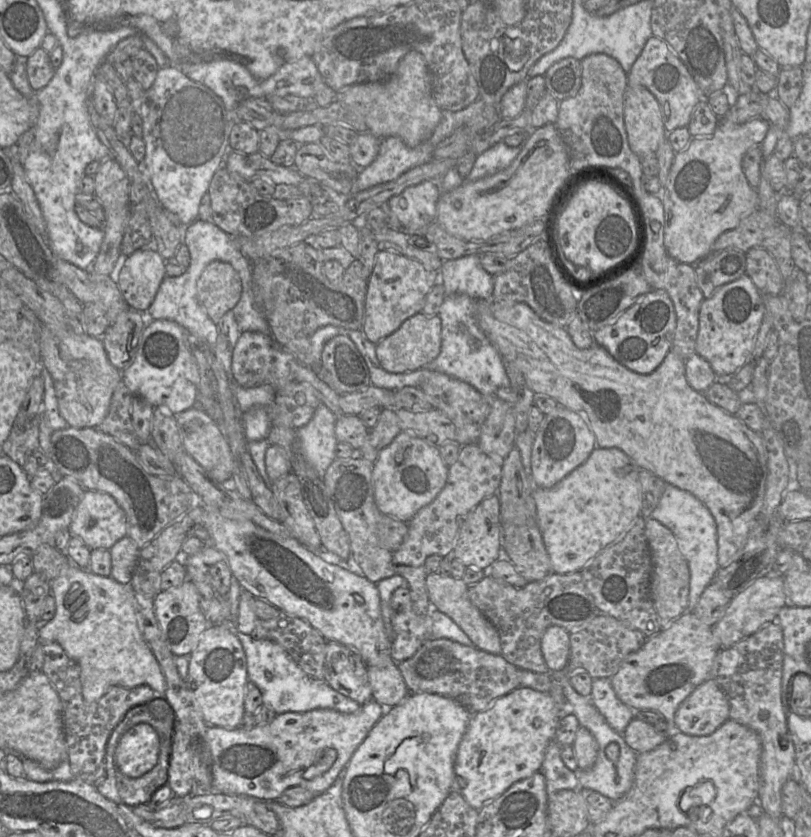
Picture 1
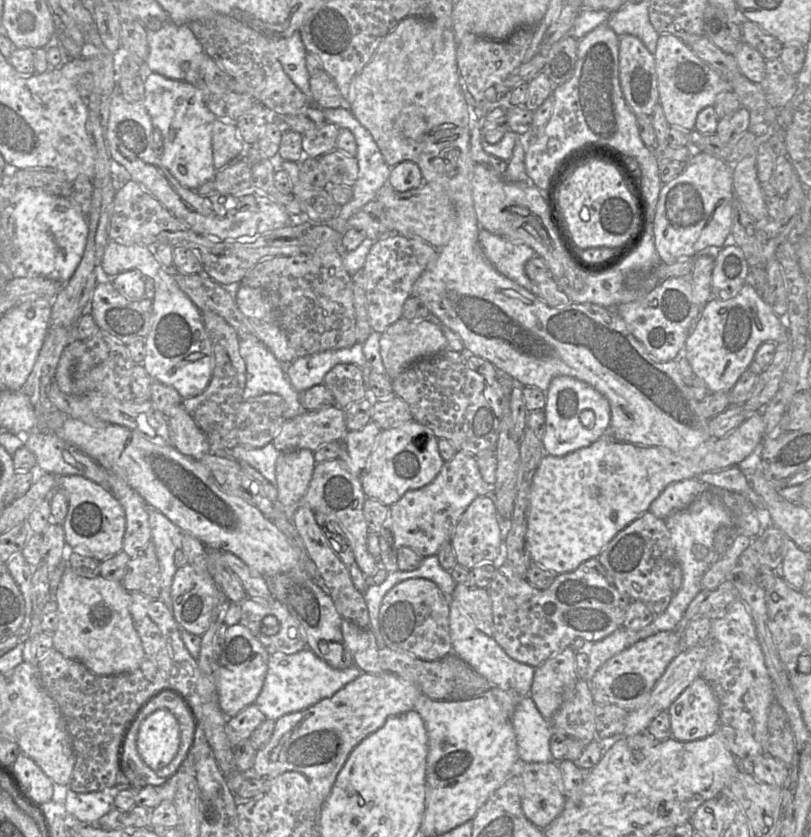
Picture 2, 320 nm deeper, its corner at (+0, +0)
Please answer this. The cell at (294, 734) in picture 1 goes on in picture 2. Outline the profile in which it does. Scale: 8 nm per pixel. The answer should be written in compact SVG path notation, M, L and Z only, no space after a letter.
M390 671L377 674L362 672L359 677L346 684L333 696L322 699L307 709L285 714L277 719L271 738L263 748L257 750L253 768L245 776L273 778L287 771L300 772L309 780L311 799L314 804L316 807L322 808L339 771L352 750L363 739L381 728L389 717L413 710L421 694L421 689L416 684Z

